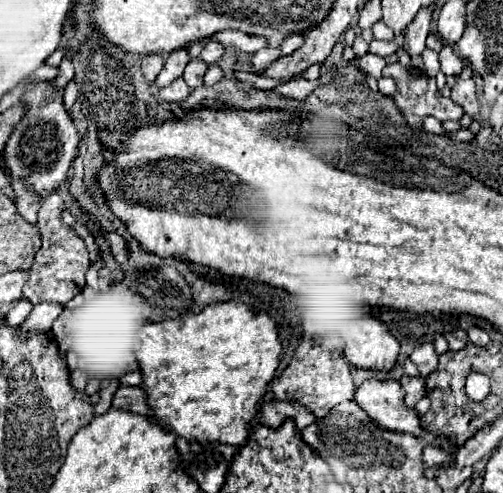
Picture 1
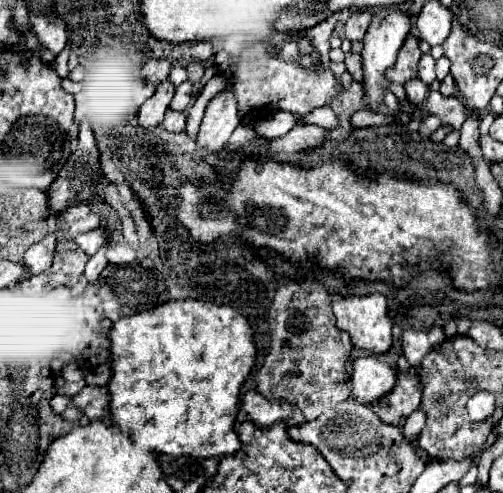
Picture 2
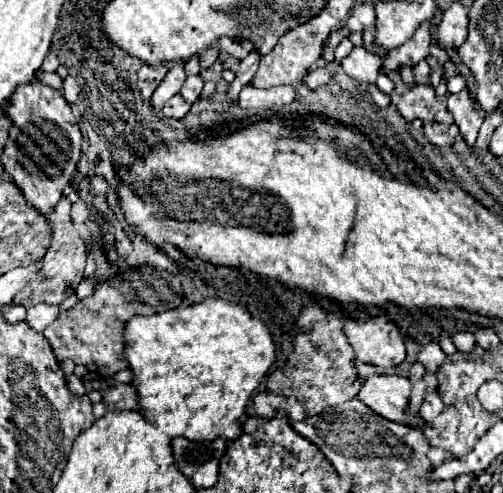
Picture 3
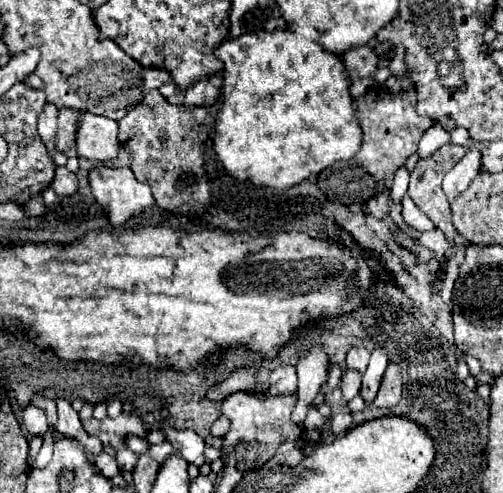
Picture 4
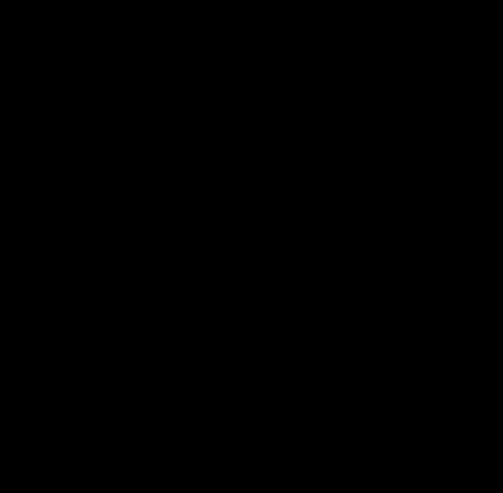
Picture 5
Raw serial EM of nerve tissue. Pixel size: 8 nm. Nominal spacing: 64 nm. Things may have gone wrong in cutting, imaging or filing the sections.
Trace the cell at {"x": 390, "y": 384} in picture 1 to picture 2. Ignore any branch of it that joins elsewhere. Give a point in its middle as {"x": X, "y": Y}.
{"x": 372, "y": 379}

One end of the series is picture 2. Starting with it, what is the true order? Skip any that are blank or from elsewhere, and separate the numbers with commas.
2, 4, 3, 1

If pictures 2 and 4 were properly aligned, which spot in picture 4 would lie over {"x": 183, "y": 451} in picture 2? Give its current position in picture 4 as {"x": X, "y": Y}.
{"x": 271, "y": 32}

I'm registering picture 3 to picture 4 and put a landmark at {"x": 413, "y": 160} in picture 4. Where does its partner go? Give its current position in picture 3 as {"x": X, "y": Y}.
{"x": 68, "y": 297}

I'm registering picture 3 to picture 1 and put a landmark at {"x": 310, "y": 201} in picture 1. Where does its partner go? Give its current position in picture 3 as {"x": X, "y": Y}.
{"x": 320, "y": 198}

